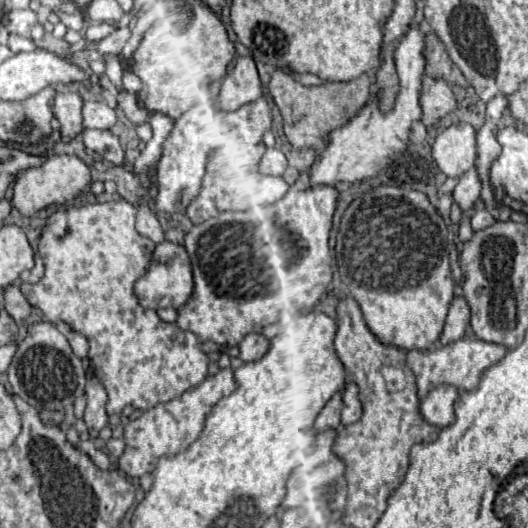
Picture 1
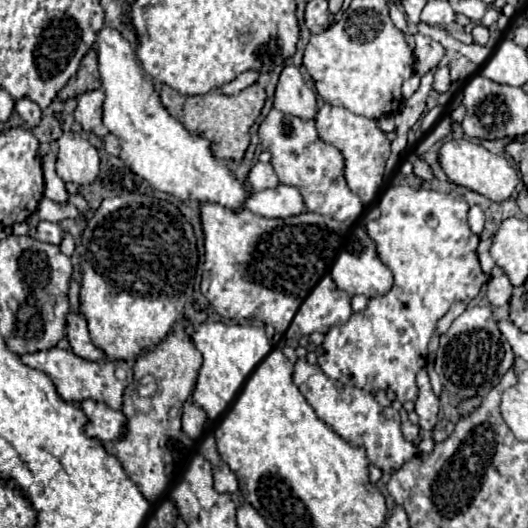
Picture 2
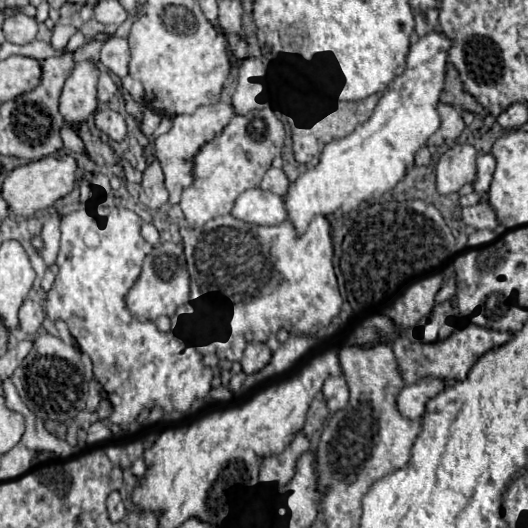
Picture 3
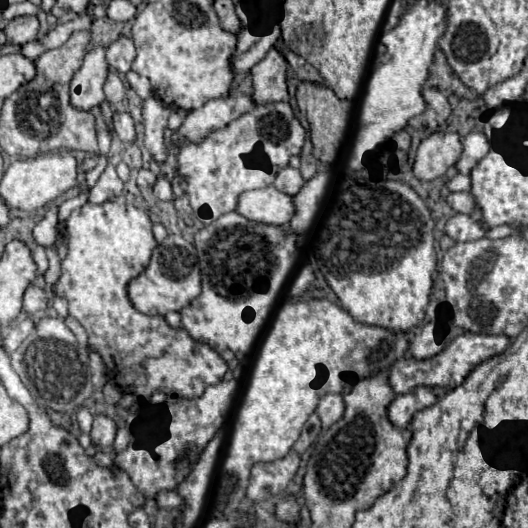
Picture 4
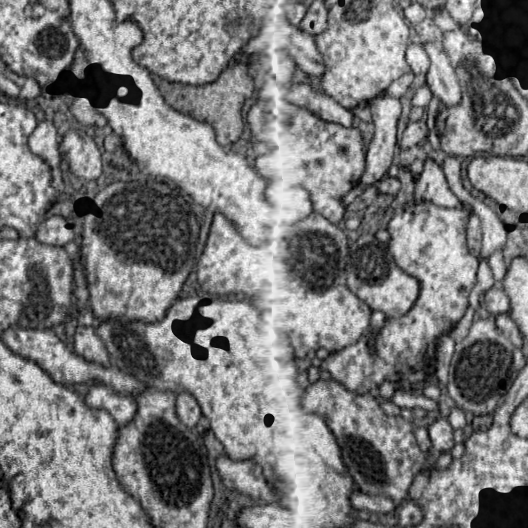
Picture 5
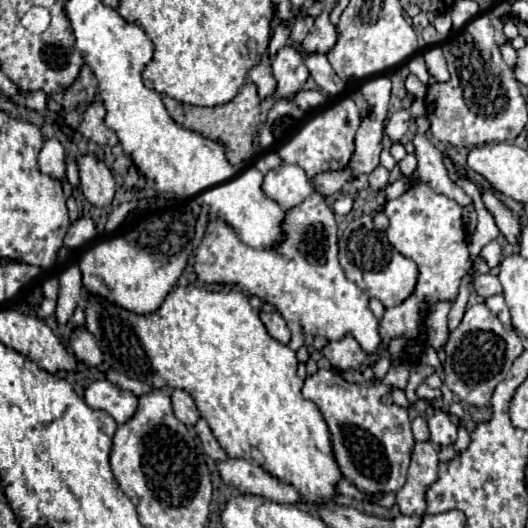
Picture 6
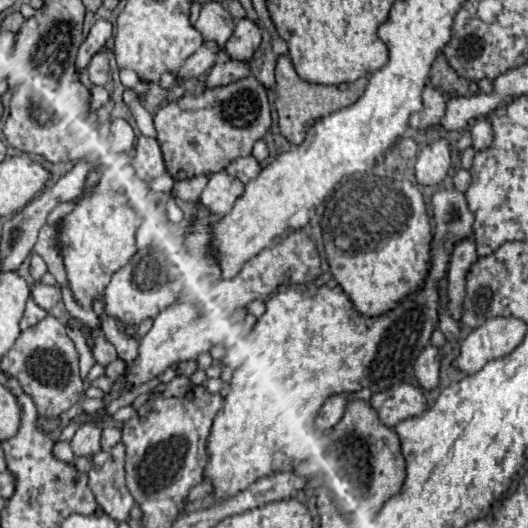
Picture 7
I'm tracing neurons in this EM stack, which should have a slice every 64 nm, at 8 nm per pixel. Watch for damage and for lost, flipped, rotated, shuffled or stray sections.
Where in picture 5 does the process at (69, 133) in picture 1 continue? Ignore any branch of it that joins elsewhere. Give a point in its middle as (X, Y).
(442, 84)

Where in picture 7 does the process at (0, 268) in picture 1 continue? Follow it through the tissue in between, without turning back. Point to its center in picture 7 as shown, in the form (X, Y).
(6, 302)

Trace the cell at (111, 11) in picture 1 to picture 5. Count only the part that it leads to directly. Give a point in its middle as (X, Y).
(413, 14)

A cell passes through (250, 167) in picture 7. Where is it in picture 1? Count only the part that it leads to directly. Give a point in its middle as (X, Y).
(274, 163)

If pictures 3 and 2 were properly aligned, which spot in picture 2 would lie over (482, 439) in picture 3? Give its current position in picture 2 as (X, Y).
(48, 456)

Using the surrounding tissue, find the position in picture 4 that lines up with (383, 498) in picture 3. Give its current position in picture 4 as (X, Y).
(378, 506)

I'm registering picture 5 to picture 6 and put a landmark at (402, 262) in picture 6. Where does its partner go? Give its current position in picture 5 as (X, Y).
(407, 277)

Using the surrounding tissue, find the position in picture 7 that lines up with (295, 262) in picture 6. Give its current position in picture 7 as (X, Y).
(221, 267)

